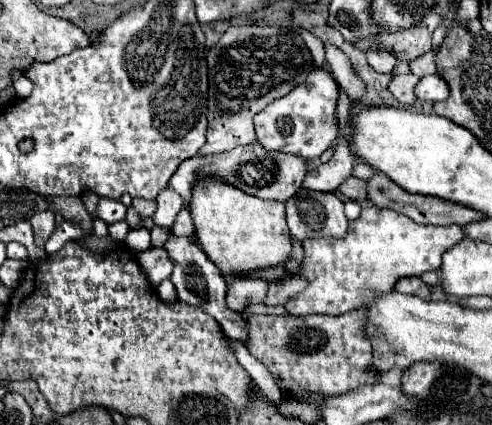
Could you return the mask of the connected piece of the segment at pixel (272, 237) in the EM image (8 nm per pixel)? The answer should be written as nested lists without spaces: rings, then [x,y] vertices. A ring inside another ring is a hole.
[[[205,179],[193,187],[193,199],[189,205],[191,217],[195,221],[195,237],[209,259],[219,267],[223,275],[249,275],[259,269],[269,269],[279,263],[285,263],[291,257],[291,235],[285,223],[285,205],[279,201],[263,201],[251,197],[219,179]]]

